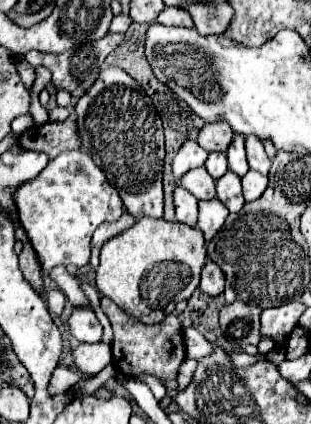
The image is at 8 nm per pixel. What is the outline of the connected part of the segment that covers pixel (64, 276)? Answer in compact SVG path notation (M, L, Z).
M57 267L55 271L51 271L49 277L59 285L59 289L65 293L65 297L69 299L69 303L73 307L77 307L77 305L91 305L91 301L87 299L87 295L79 287L77 279L65 267Z

